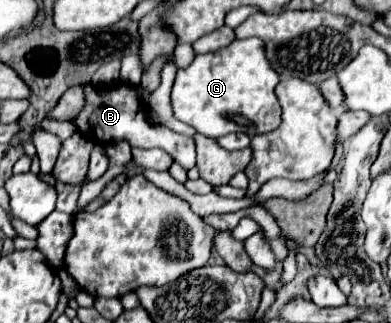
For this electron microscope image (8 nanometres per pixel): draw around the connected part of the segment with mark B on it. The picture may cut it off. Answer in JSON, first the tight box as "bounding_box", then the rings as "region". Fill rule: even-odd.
{"bounding_box":[74,84,196,170],"region":[[[86,84],[86,106],[74,118],[74,124],[76,124],[78,132],[82,132],[94,140],[100,140],[104,144],[108,144],[112,140],[128,140],[130,146],[136,146],[136,148],[162,148],[162,150],[166,150],[174,158],[174,162],[178,162],[186,170],[194,168],[194,164],[196,164],[194,140],[190,136],[178,134],[170,128],[152,124],[148,108],[140,104],[136,90],[116,92],[116,88],[112,88],[110,92],[106,92],[106,90],[98,92],[90,84]]]}

